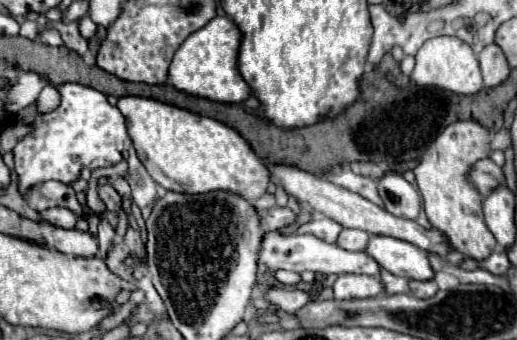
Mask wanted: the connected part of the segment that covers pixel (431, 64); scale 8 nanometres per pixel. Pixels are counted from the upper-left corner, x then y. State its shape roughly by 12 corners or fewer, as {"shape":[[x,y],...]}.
{"shape":[[428,39],[412,79],[462,95],[482,89],[462,39]]}

